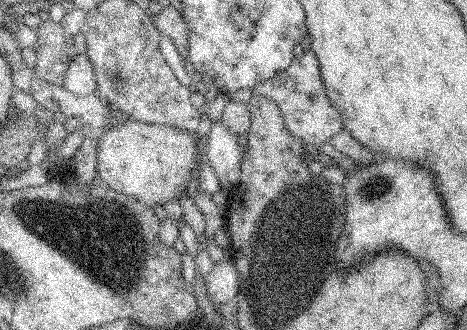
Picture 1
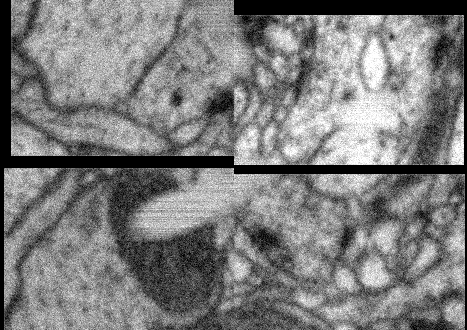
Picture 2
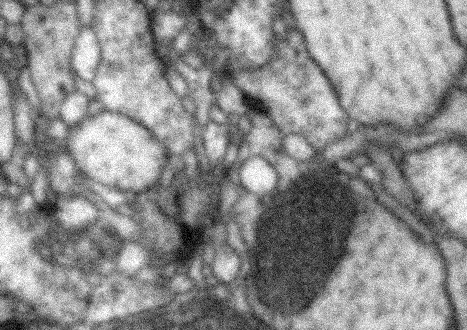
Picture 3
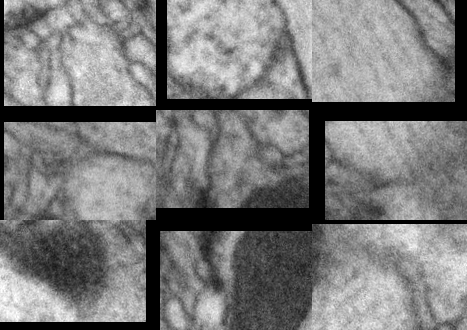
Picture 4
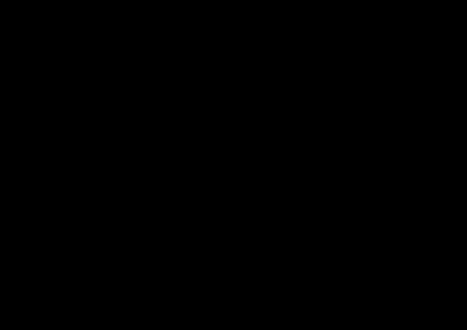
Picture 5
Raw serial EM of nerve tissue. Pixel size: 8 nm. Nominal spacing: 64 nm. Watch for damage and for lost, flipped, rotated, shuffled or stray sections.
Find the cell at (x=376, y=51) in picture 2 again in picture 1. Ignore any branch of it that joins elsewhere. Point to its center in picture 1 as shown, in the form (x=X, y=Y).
(x=79, y=79)

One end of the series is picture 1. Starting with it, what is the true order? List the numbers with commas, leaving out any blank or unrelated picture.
1, 4, 3, 2

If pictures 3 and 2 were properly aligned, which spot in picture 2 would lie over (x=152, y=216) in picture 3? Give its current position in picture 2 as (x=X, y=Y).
(x=312, y=225)

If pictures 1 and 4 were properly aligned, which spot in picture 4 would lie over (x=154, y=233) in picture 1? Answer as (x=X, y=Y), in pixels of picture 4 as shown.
(x=121, y=251)

